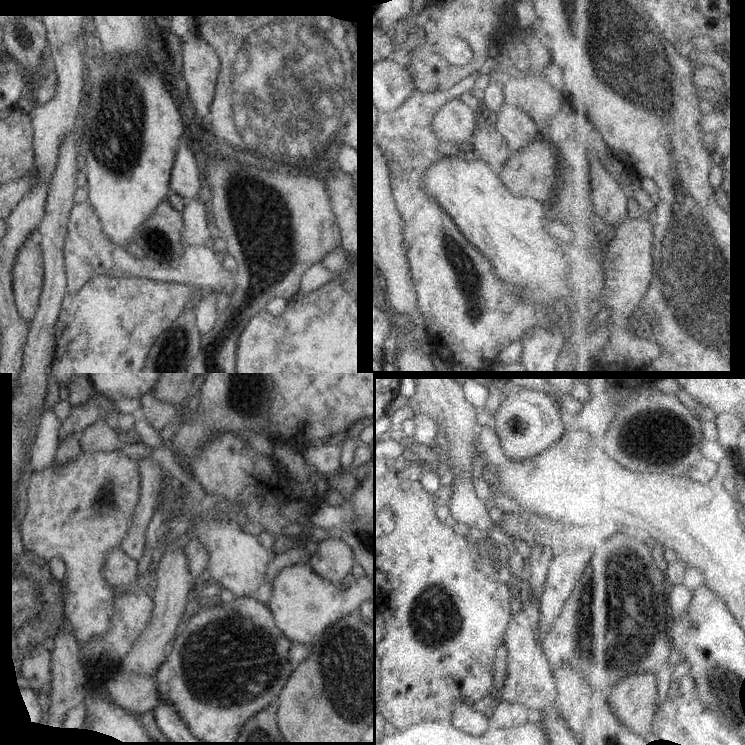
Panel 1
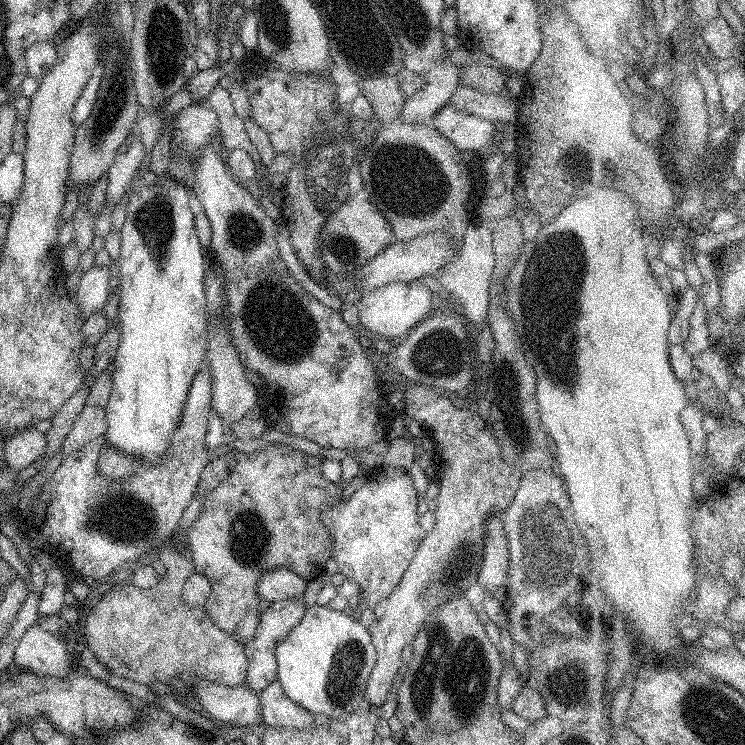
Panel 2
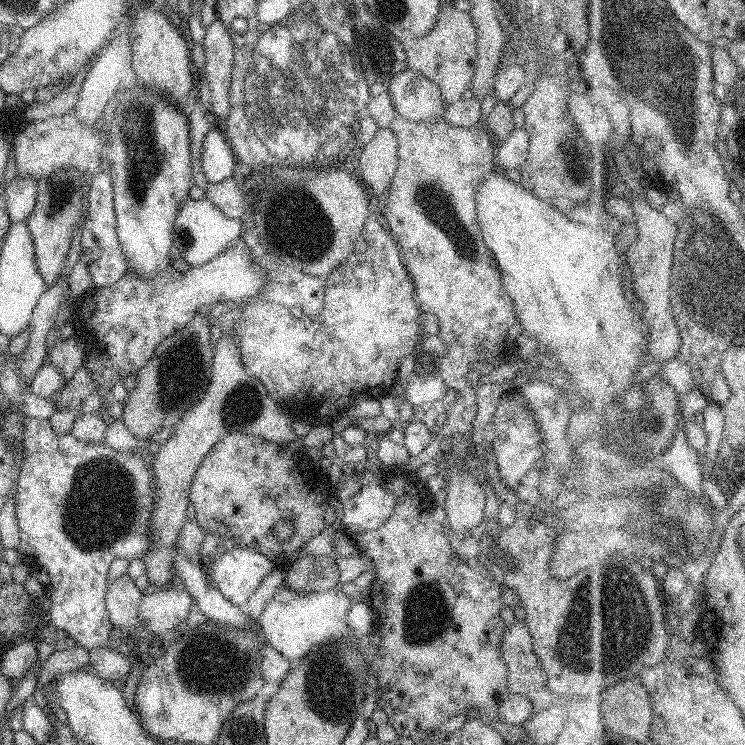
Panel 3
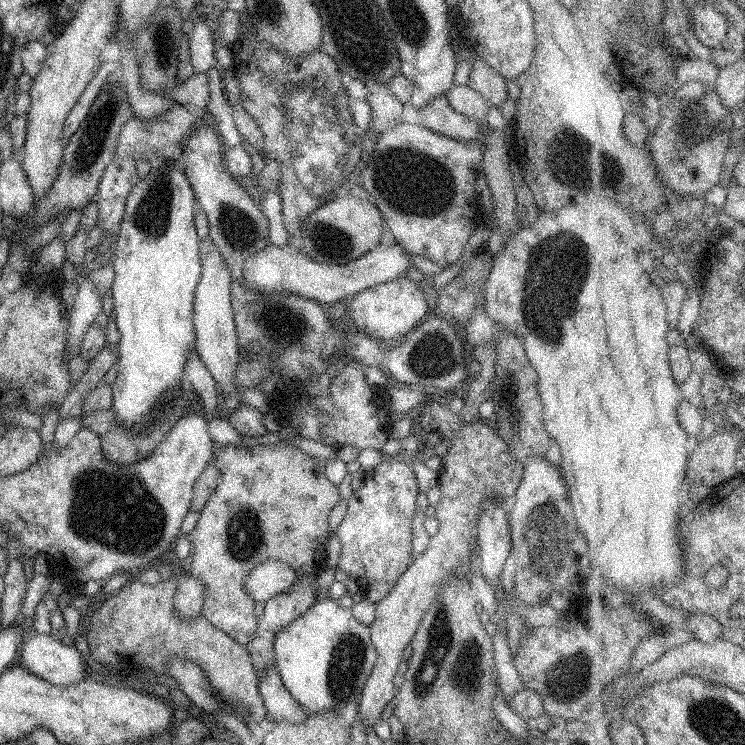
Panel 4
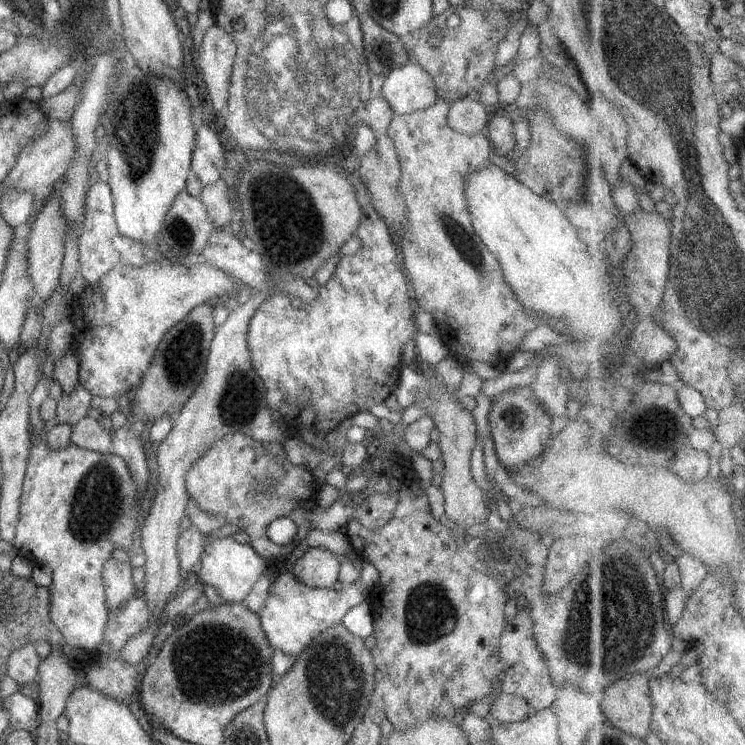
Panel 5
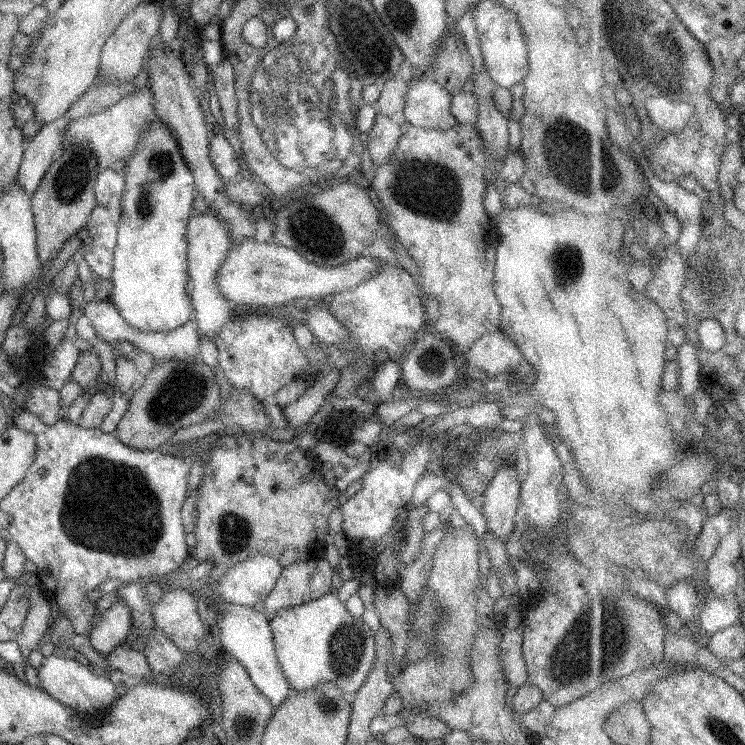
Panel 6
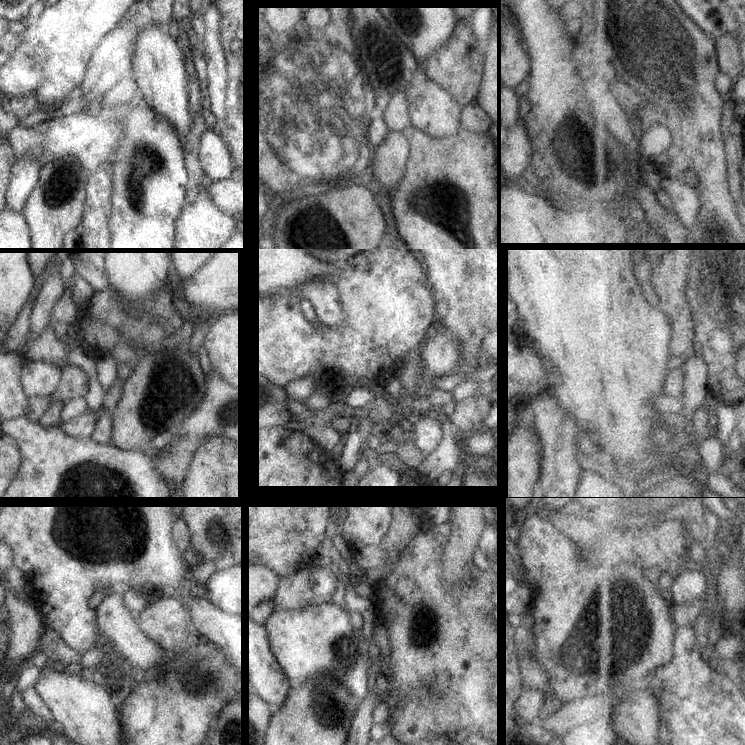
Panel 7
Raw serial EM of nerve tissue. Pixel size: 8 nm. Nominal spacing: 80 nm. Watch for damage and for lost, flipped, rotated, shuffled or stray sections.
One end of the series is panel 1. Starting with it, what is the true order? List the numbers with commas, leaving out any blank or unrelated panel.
1, 5, 3, 7, 6, 4, 2

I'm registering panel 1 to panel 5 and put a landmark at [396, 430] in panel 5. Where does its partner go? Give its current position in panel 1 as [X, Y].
[399, 436]

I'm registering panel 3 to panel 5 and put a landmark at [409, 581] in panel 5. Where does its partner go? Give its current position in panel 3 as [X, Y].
[409, 581]

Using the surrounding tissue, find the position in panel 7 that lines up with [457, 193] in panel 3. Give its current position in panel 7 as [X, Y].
[467, 201]

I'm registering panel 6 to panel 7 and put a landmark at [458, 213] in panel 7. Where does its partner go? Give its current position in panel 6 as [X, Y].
[448, 205]

